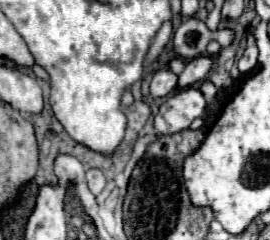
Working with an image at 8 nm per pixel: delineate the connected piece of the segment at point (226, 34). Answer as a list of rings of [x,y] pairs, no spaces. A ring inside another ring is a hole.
[[[223,28],[223,30],[217,30],[217,32],[213,32],[213,34],[215,34],[217,42],[221,44],[221,48],[231,46],[233,40],[235,40],[235,30],[231,30],[231,28]]]

